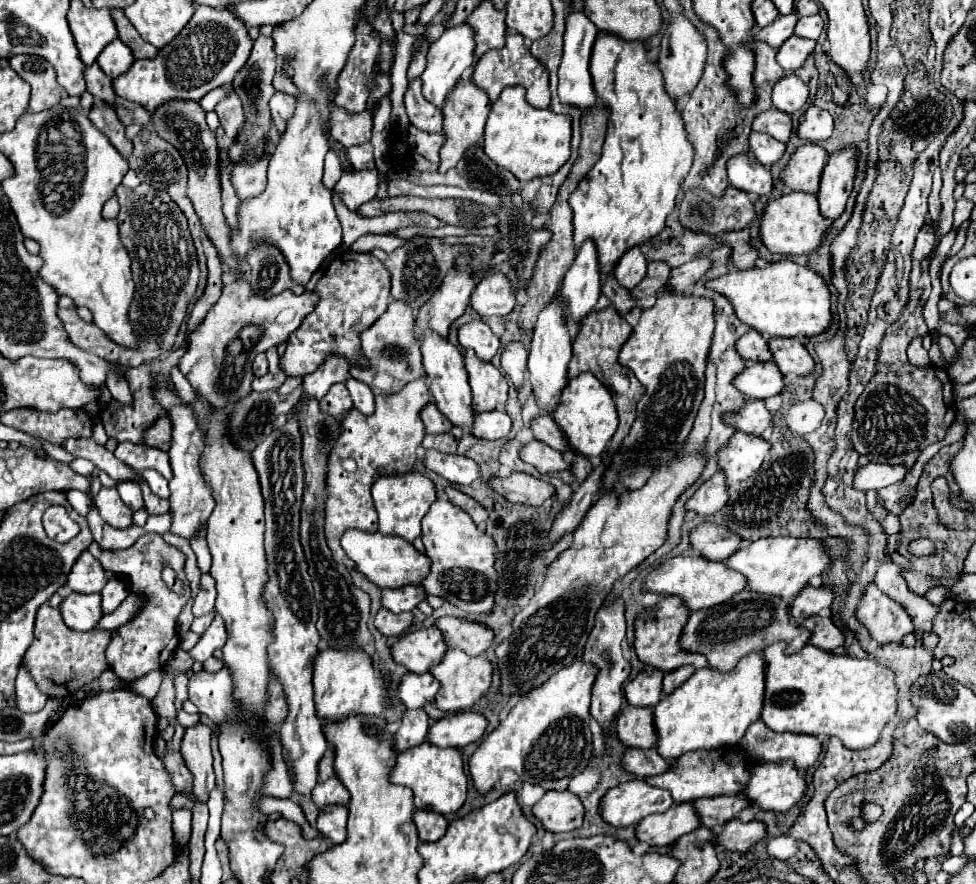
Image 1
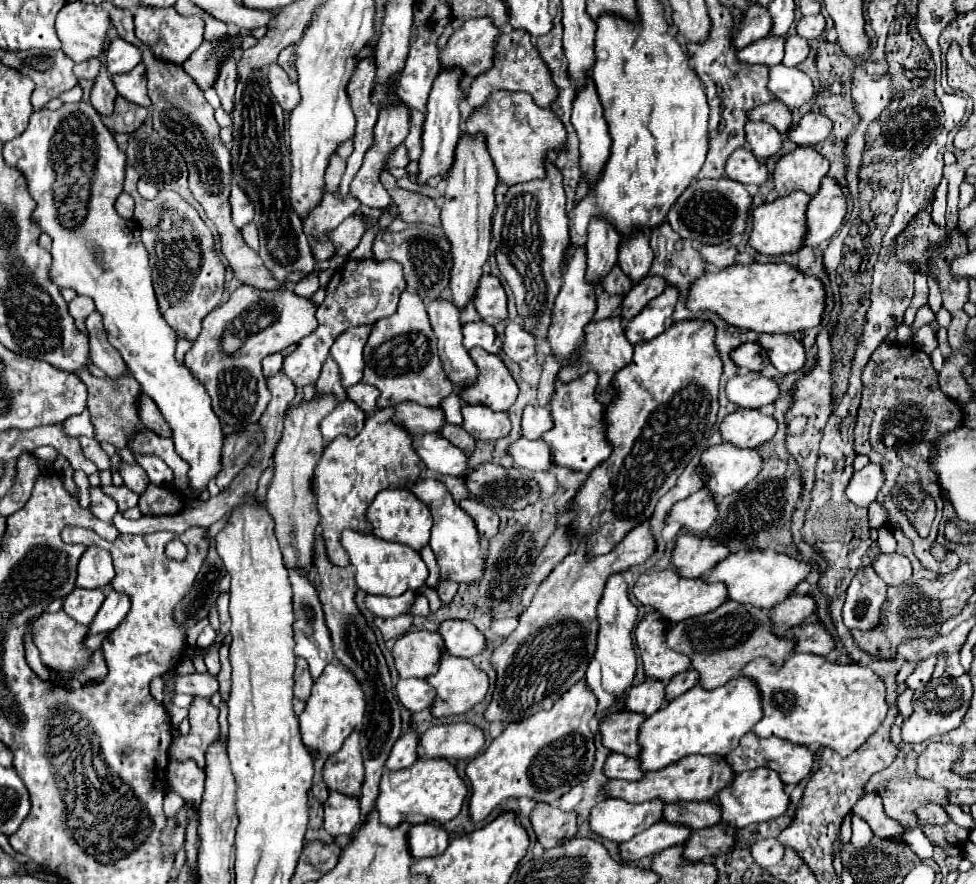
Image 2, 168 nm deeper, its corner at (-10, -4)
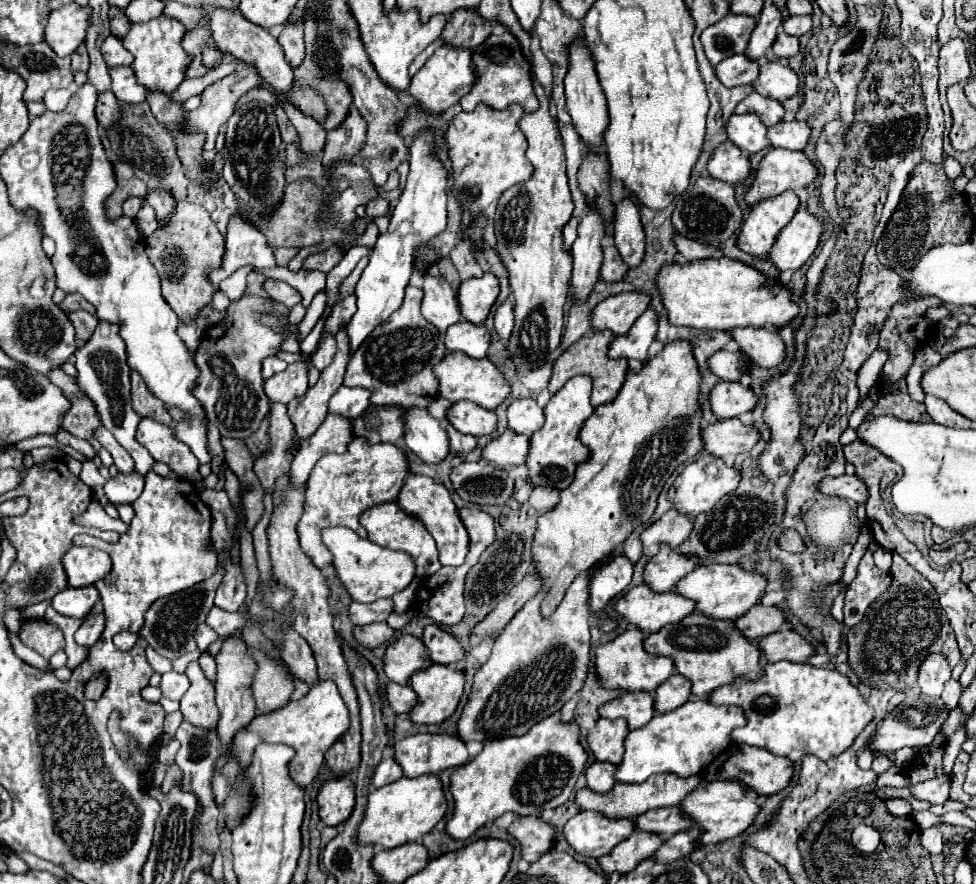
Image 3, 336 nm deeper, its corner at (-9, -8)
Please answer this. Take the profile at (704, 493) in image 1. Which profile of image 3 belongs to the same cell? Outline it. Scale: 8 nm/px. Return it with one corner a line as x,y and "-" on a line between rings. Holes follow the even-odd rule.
669,510
649,528
645,528
639,538
643,546
657,542
657,544
667,544
669,548
675,550
691,534
691,528
693,524
689,516
681,516
677,510

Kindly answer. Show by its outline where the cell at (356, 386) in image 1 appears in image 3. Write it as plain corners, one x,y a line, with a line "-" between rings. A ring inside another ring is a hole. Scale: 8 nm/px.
341,386
329,400
329,412
347,418
361,416
367,410
367,406
369,406
369,392
363,388

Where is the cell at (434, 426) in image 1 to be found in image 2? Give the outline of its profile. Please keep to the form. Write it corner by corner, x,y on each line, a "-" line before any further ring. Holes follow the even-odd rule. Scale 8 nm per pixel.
402,402
394,410
394,420
398,424
404,424
412,436
422,436
424,432
440,432
440,428
446,424
444,410
440,406
428,408
412,402

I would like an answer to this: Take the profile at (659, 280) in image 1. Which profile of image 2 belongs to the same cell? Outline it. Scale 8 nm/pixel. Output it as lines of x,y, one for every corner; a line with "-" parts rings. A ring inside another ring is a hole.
646,276
638,284
634,284
632,290
622,300
622,316
624,316
624,320
634,318
650,300
660,296
666,290
666,286
668,284
664,284
664,280
660,280
658,276

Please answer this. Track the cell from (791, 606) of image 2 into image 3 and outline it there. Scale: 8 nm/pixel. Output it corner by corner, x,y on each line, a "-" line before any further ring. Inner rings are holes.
757,604
755,608
751,608
751,612
745,612
739,620
735,620
735,626
739,626
743,636
755,642
757,638
777,632
783,622
785,622
785,614
777,606

